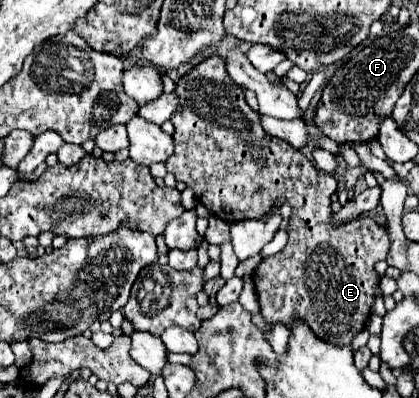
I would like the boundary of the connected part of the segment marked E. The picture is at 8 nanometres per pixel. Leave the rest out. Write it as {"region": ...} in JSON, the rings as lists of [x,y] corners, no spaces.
{"region":[[[211,55],[209,59],[205,59],[203,63],[199,63],[195,69],[191,69],[187,75],[183,75],[183,77],[177,81],[175,93],[179,95],[181,105],[179,105],[179,109],[177,109],[177,111],[173,113],[173,117],[171,117],[171,121],[173,121],[173,125],[175,125],[175,133],[173,133],[175,153],[173,153],[173,155],[169,157],[169,161],[167,161],[167,171],[173,173],[177,181],[187,183],[187,185],[195,191],[195,197],[199,199],[199,203],[203,203],[213,215],[217,215],[219,219],[229,221],[229,223],[235,223],[235,221],[245,219],[260,218],[264,216],[269,209],[275,205],[275,201],[279,201],[279,199],[287,199],[287,203],[293,207],[293,213],[291,213],[291,217],[289,217],[289,227],[287,227],[289,241],[287,241],[285,249],[279,251],[279,253],[273,255],[273,257],[263,259],[261,265],[259,265],[259,267],[255,269],[255,273],[253,273],[253,281],[255,281],[255,289],[257,289],[261,313],[263,313],[265,321],[267,321],[267,323],[281,323],[281,325],[285,325],[287,329],[291,329],[293,321],[299,319],[299,321],[305,321],[307,325],[311,325],[311,327],[313,327],[313,333],[315,333],[317,337],[321,337],[323,341],[327,341],[327,343],[331,343],[331,345],[339,345],[339,347],[351,345],[353,337],[363,331],[363,327],[365,327],[365,323],[367,323],[367,319],[369,319],[369,315],[371,315],[371,305],[373,305],[373,295],[375,295],[375,285],[377,285],[377,275],[375,275],[375,269],[373,269],[373,267],[375,267],[377,261],[385,259],[387,253],[389,253],[389,237],[387,237],[385,227],[377,225],[371,217],[357,217],[357,219],[347,221],[345,225],[339,225],[339,227],[333,225],[333,221],[331,221],[331,215],[333,215],[333,211],[331,211],[331,195],[337,191],[337,179],[335,179],[333,175],[329,175],[329,173],[321,173],[299,149],[293,149],[287,141],[281,141],[281,139],[277,139],[277,137],[269,137],[269,135],[265,133],[265,129],[263,129],[263,125],[261,125],[261,115],[259,115],[257,111],[253,111],[253,109],[247,105],[247,101],[245,101],[245,97],[243,97],[243,91],[241,91],[239,85],[233,83],[231,77],[227,75],[225,61],[223,61],[221,55]]]}

